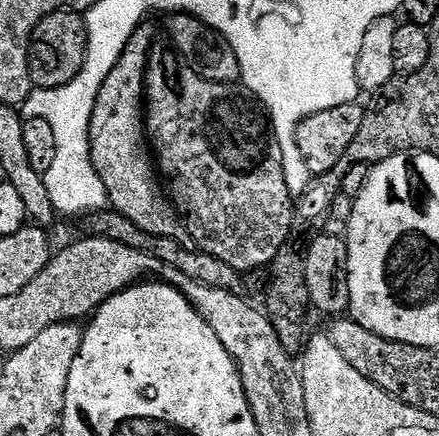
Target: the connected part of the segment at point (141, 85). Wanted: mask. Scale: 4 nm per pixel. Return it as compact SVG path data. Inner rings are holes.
M150 21L143 22L141 27L135 29L124 53L120 53L120 61L116 61L112 73L108 73L92 109L90 160L100 181L104 181L106 197L113 210L128 217L132 225L140 225L140 229L148 233L168 237L184 245L184 249L196 251L199 250L198 243L188 233L182 216L170 202L148 146L144 118L146 66L155 47L154 27Z

